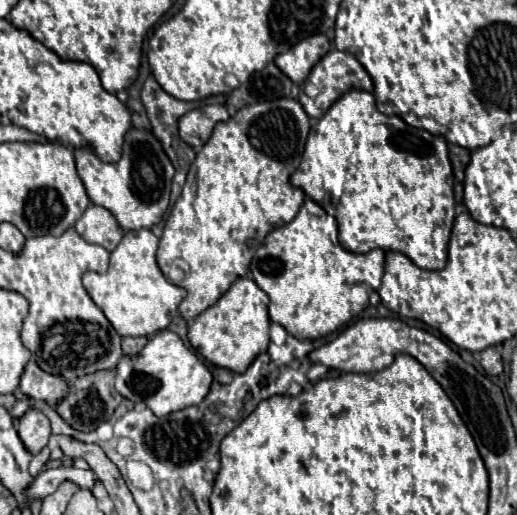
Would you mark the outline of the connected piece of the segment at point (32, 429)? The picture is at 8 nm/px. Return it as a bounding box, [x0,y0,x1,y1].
[19,410,51,454]

